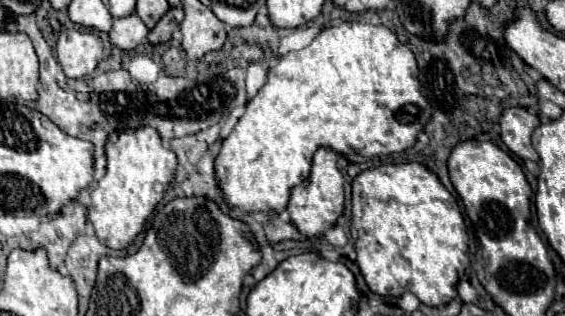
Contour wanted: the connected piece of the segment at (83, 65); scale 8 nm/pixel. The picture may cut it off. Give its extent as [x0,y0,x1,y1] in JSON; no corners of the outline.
[55,29,103,79]

